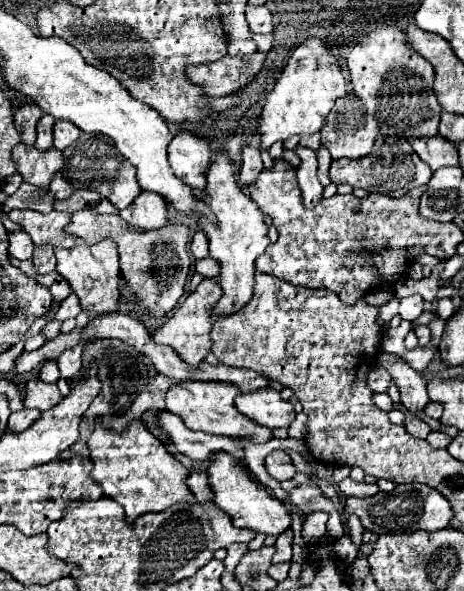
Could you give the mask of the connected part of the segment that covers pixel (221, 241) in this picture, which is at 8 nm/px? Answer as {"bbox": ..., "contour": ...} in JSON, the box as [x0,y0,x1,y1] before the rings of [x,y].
{"bbox":[193,154,269,316],"contour":[[[225,154],[217,156],[217,160],[207,170],[207,188],[205,190],[193,190],[193,196],[201,202],[205,202],[211,212],[217,218],[217,224],[213,224],[209,218],[199,216],[197,222],[203,228],[207,240],[209,240],[209,256],[221,264],[219,272],[219,286],[223,290],[223,296],[217,304],[211,306],[211,316],[231,316],[235,310],[241,310],[253,296],[253,276],[255,276],[255,260],[265,252],[269,246],[267,238],[267,226],[263,222],[263,214],[257,208],[257,204],[241,190],[237,184],[237,176],[233,170],[233,164]]]}

